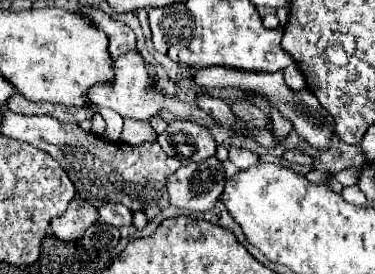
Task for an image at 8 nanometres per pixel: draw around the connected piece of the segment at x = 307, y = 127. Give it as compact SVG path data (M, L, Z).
M220 66L214 68L204 68L204 70L194 70L194 80L200 88L210 90L210 88L238 88L244 92L254 92L256 96L264 98L270 106L276 106L284 118L292 120L294 130L314 148L318 150L326 150L330 146L330 138L334 136L332 130L332 118L328 118L328 112L320 106L320 102L314 98L314 94L310 90L300 90L294 92L286 86L282 72L272 72L272 74L240 74L240 70L224 70Z

